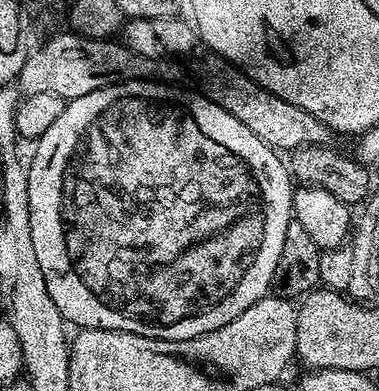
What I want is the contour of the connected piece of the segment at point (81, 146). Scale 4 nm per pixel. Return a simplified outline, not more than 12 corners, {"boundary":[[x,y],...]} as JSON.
{"boundary":[[156,80],[28,166],[65,323],[181,342],[269,293],[279,153]]}

